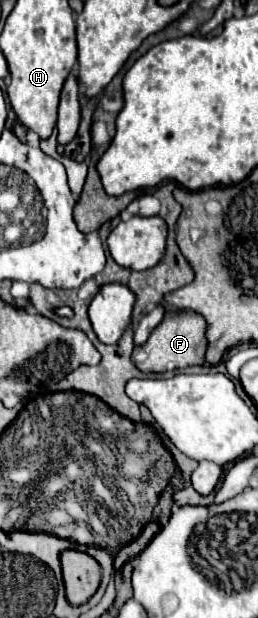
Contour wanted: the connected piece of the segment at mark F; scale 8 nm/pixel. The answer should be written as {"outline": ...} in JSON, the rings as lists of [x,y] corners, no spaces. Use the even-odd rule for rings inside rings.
{"outline":[[[167,312],[163,322],[151,332],[145,346],[135,346],[131,360],[141,372],[147,372],[147,374],[205,364],[205,348],[207,348],[205,328],[207,328],[207,324],[205,324],[203,316],[199,316],[195,312],[177,312],[177,314]]]}

